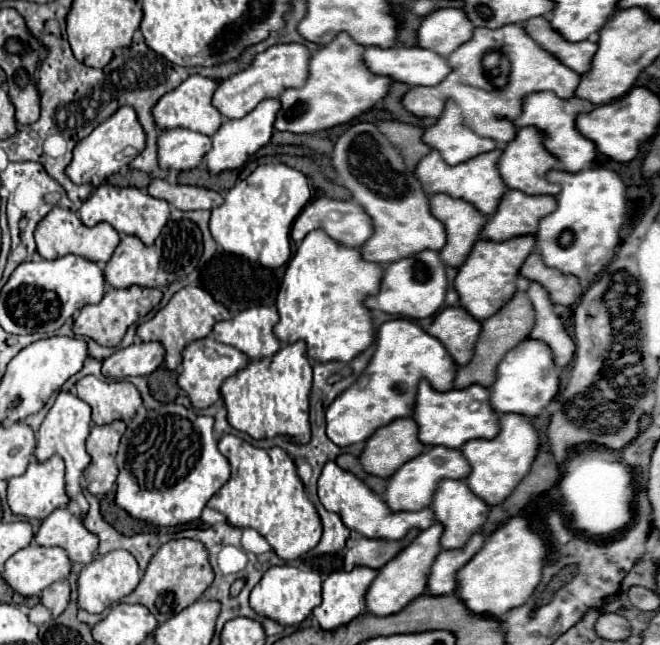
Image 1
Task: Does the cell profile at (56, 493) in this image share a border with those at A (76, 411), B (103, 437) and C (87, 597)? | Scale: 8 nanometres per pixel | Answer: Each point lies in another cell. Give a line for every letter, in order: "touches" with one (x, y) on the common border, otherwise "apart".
A: touches (64, 473)
B: apart
C: apart

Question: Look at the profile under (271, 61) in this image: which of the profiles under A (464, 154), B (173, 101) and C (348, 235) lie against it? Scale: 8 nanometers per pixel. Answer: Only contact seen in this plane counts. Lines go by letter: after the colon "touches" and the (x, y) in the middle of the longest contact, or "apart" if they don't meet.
A: apart
B: touches (213, 102)
C: apart

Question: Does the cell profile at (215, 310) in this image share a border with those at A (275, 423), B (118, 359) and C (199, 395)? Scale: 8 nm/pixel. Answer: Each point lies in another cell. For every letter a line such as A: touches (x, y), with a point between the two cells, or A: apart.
A: apart
B: touches (158, 342)
C: touches (189, 344)

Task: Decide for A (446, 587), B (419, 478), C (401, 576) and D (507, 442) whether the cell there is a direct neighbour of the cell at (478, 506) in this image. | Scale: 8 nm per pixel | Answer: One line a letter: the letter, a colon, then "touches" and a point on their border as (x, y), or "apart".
A: touches (463, 544)
B: touches (441, 482)
C: touches (442, 532)
D: touches (476, 494)

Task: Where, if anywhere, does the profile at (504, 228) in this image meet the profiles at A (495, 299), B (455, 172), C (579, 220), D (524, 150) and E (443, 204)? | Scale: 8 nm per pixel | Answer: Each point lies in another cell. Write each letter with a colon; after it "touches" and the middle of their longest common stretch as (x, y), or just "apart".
A: touches (507, 238)
B: touches (498, 203)
C: touches (546, 215)
D: touches (531, 194)
E: touches (484, 226)

